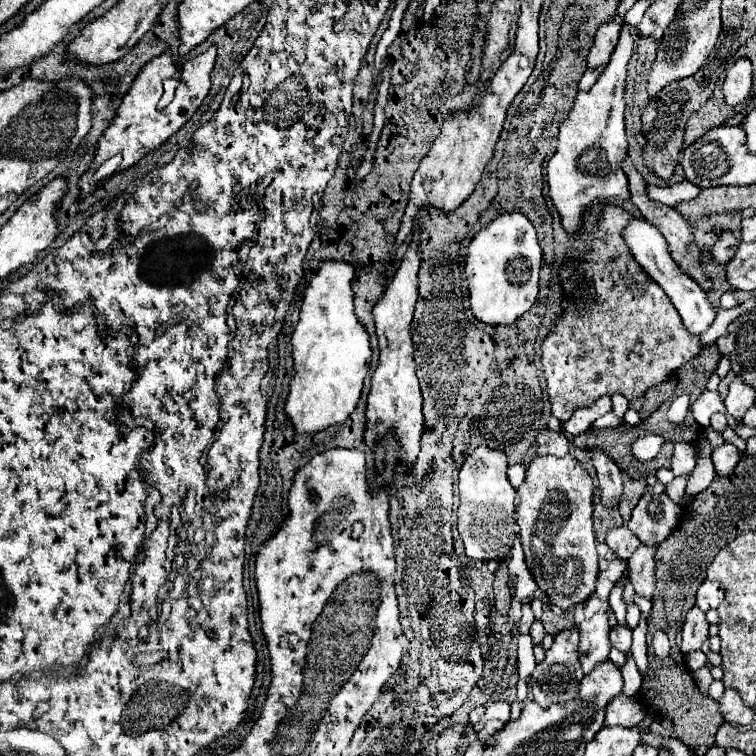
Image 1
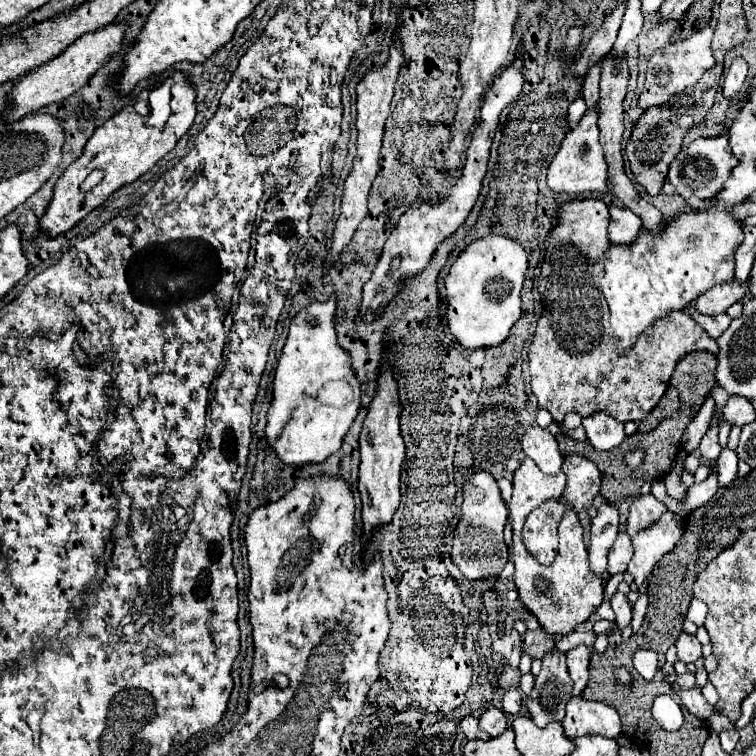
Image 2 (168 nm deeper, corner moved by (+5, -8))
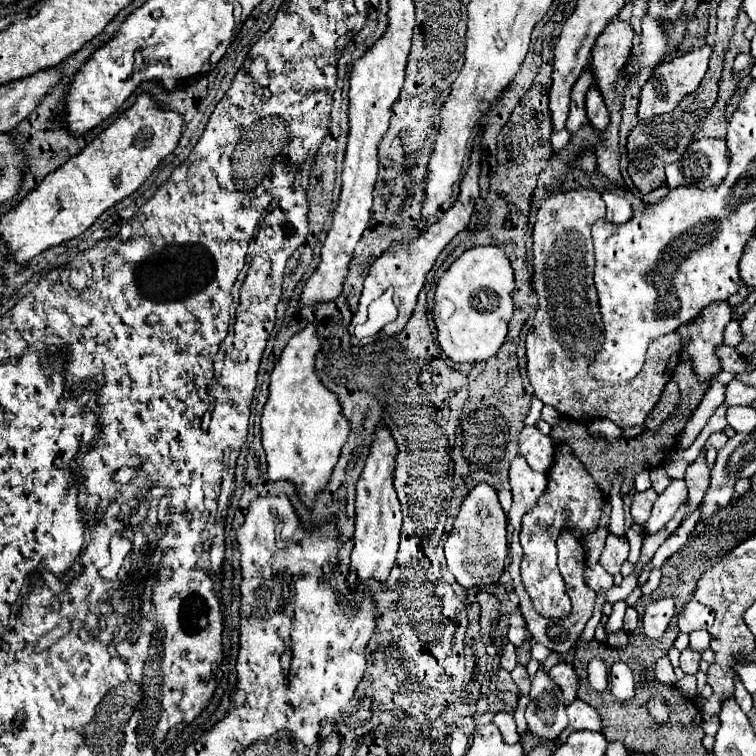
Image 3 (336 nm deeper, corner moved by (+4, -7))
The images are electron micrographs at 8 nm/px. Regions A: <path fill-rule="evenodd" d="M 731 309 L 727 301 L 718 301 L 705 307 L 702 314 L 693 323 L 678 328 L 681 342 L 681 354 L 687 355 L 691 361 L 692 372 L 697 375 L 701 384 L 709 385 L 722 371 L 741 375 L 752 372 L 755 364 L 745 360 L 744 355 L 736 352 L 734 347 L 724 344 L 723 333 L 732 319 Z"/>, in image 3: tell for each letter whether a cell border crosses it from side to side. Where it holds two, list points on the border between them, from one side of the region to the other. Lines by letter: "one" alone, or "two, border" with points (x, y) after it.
A: two, border (723, 344), (715, 350), (715, 354), (719, 358), (720, 367), (723, 370)

